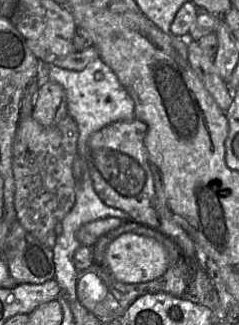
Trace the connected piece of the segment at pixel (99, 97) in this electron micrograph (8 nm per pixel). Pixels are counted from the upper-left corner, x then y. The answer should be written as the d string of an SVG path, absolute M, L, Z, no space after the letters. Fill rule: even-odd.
M100 57L81 71L68 70L51 64L48 80L60 84L65 91L68 115L76 121L79 131L77 154L83 159L86 159L86 146L94 132L111 123L135 118L132 97L113 70Z

